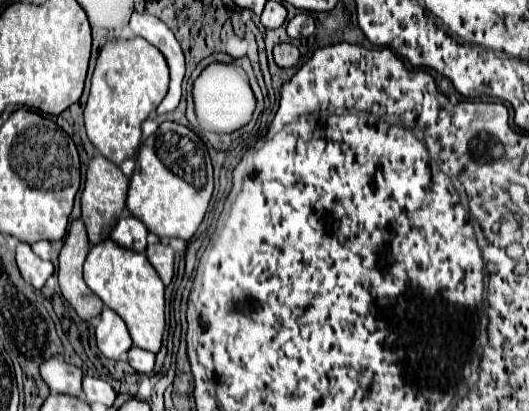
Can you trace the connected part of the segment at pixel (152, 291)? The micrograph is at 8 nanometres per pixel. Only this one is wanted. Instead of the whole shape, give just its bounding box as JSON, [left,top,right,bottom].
[84,240,166,352]

